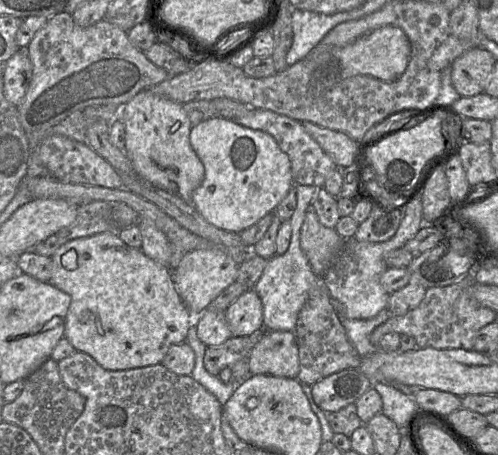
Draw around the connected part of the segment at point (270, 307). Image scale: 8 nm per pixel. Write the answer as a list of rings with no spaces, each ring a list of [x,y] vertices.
[[[296,185],[297,205],[290,219],[292,233],[289,248],[283,255],[275,255],[268,259],[261,277],[253,287],[262,301],[264,330],[294,332],[298,314],[308,299],[309,290],[316,285],[318,279],[324,283],[323,277],[318,277],[313,273],[300,246],[301,226],[306,211],[315,200],[318,190],[319,188],[315,186]]]

